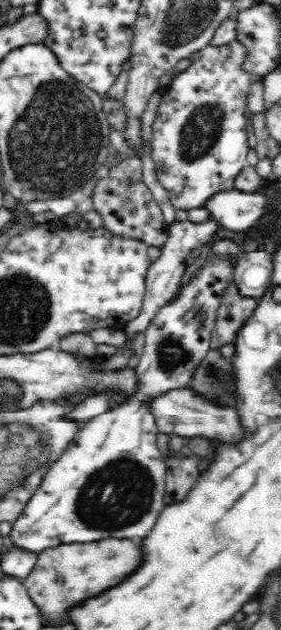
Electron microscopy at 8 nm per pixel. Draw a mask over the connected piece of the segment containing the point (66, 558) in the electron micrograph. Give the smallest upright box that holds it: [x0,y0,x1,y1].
[23,537,146,613]

